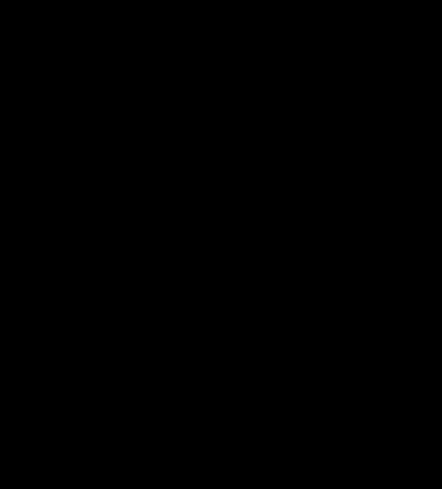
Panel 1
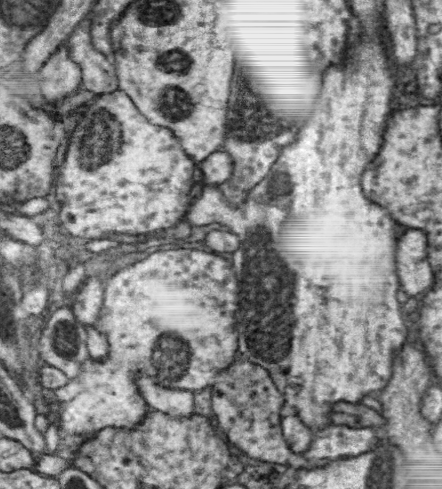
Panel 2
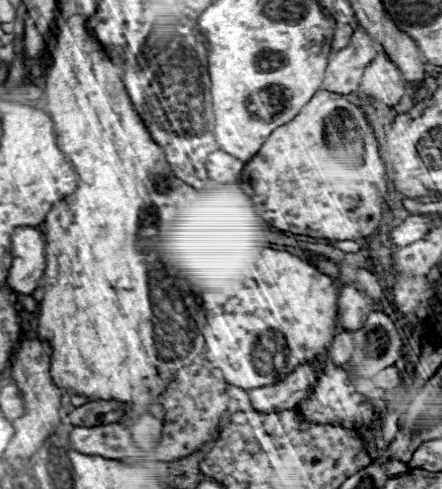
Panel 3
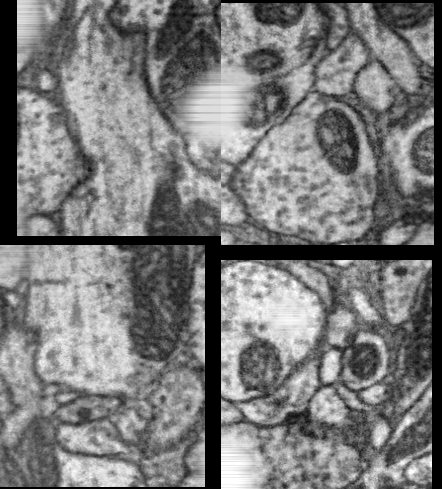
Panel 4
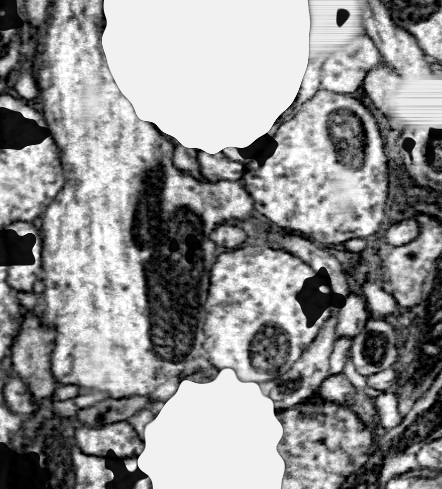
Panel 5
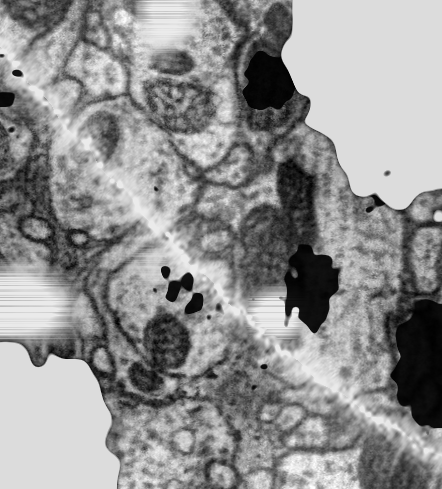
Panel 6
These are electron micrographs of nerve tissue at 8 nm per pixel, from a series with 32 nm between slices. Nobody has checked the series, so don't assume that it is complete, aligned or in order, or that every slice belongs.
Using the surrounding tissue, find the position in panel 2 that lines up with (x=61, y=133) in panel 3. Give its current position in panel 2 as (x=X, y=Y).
(x=380, y=133)

